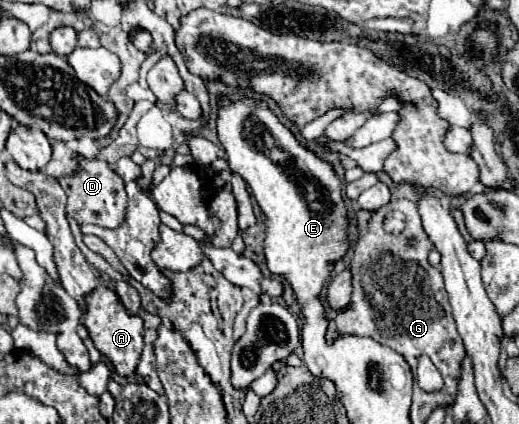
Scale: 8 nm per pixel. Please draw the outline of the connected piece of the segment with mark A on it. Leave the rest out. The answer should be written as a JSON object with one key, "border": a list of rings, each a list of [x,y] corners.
{"border":[[[99,273],[99,287],[93,289],[89,295],[85,295],[85,307],[83,307],[83,325],[97,347],[97,351],[107,357],[119,377],[129,377],[135,373],[139,361],[141,361],[141,349],[143,349],[143,319],[139,315],[131,315],[127,307],[117,299],[117,293],[113,287],[107,287],[111,279]]]}

